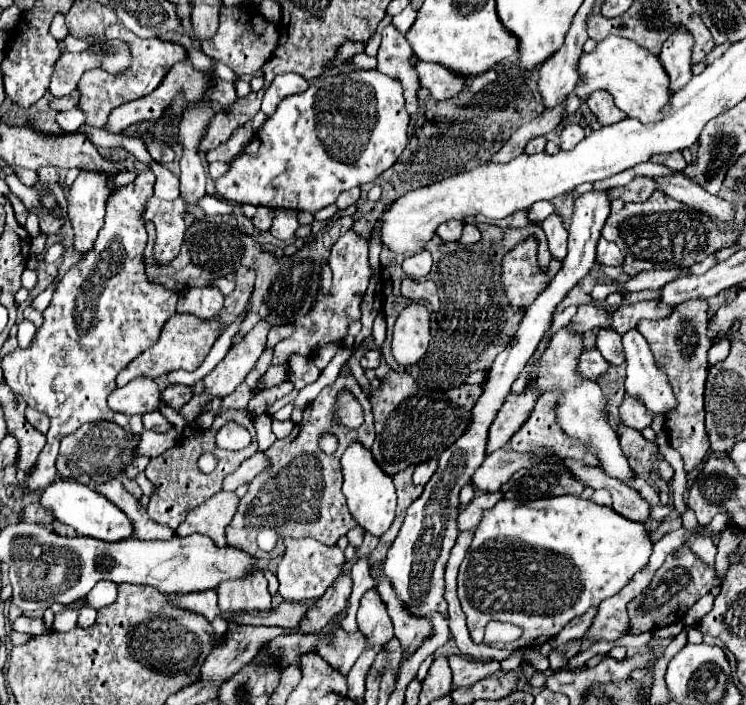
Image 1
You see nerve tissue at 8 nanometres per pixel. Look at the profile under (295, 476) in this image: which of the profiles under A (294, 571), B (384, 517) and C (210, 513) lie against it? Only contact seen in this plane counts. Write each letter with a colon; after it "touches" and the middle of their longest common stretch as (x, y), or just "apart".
A: touches (304, 537)
B: touches (342, 478)
C: touches (231, 521)

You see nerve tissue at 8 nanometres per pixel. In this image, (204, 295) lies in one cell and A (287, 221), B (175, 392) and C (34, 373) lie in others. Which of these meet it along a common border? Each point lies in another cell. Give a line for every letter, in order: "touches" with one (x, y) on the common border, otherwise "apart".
A: apart
B: apart
C: touches (176, 303)

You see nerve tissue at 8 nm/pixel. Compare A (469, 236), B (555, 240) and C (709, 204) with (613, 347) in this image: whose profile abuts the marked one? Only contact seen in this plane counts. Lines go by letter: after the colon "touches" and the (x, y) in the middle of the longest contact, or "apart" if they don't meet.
A: apart
B: apart
C: apart

